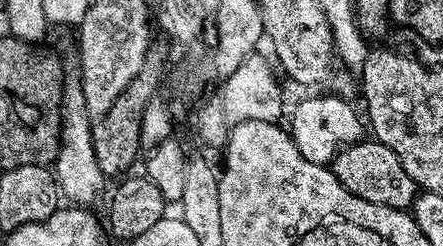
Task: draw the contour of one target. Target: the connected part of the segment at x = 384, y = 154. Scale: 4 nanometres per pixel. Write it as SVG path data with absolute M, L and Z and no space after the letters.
M362 138L358 144L341 149L331 161L331 167L335 178L339 178L339 182L351 190L351 194L372 204L409 210L419 195L416 182L411 174L407 174L407 170L403 170L403 162L399 162L395 150L383 146L376 138Z

